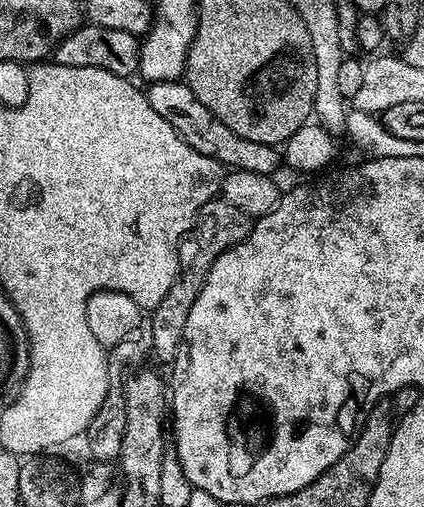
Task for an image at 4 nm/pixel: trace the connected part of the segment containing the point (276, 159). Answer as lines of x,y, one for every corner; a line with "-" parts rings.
183,79
171,80
170,82
158,82
157,84
148,84
146,95
150,106
154,106
155,112
170,126
174,126
176,133
183,138
198,154
206,154
214,158
219,164
224,165
225,169
238,172
249,172
250,174
262,174
263,176
272,176
275,168
282,164
282,152
277,145
267,144
266,142
250,142
250,138
242,138
230,130
230,126
223,124
190,90
190,86

